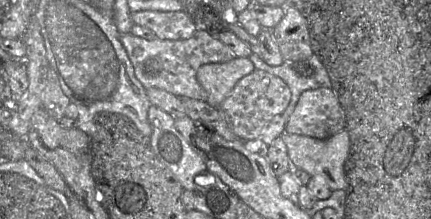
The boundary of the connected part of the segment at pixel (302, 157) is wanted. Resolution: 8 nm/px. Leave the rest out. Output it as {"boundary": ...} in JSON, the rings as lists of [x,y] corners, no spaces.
{"boundary":[[[343,130],[328,139],[283,133],[281,138],[287,148],[293,168],[320,178],[330,190],[346,190],[344,162],[348,157],[350,139]]]}

